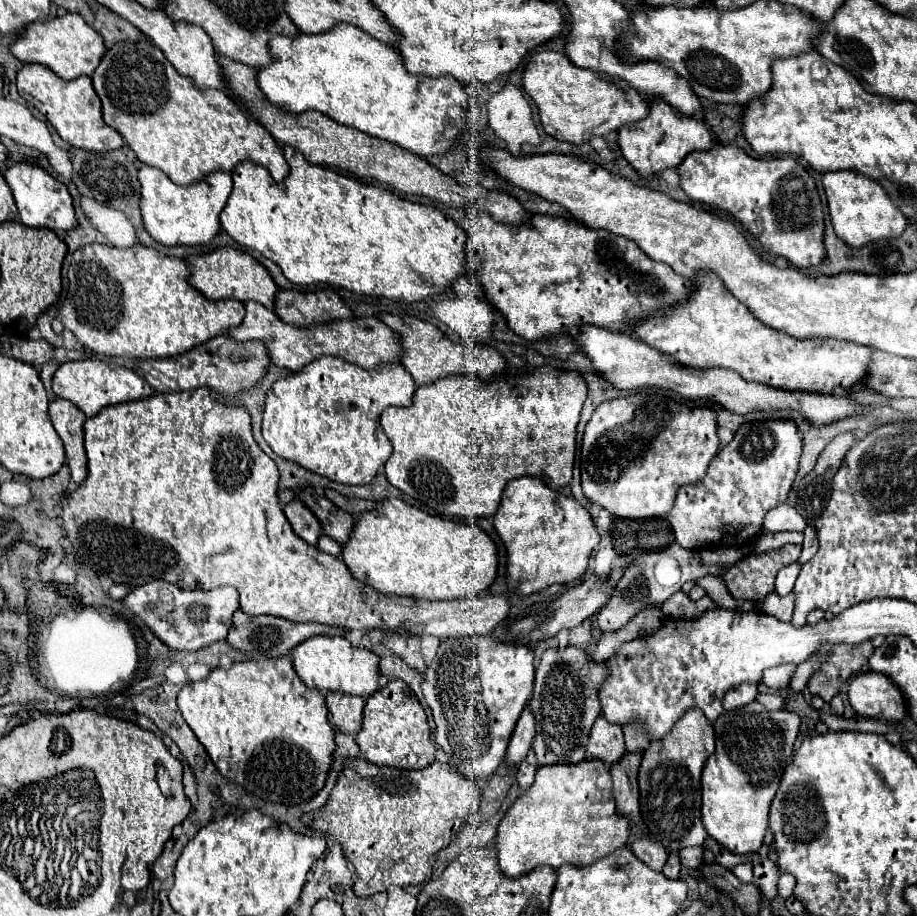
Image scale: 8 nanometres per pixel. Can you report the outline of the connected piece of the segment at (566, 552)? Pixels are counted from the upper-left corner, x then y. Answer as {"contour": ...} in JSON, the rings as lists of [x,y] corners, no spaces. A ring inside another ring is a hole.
{"contour":[[[536,477],[512,479],[494,515],[494,527],[506,549],[506,585],[518,597],[534,595],[554,583],[568,585],[582,577],[600,535],[590,513],[560,491],[548,489]]]}

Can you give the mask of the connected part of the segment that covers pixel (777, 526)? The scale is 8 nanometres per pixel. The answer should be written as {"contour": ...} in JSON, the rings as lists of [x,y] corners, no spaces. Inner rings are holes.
{"contour":[[[786,503],[780,505],[780,509],[772,509],[768,517],[764,519],[764,531],[804,531],[806,521],[800,517],[800,513],[794,507],[788,507]]]}

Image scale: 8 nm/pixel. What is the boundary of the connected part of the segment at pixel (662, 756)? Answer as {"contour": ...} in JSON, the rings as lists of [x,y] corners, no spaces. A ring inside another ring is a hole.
{"contour":[[[690,709],[690,713],[686,713],[670,733],[660,741],[652,741],[644,751],[638,773],[642,817],[648,833],[670,853],[692,845],[700,847],[706,839],[706,831],[700,821],[700,775],[712,753],[714,729],[710,721],[704,721],[704,713],[700,713],[700,709]]]}

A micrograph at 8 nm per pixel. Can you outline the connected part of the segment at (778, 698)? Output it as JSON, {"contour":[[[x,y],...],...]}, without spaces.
{"contour":[[[760,693],[758,703],[766,705],[766,707],[768,707],[768,709],[772,709],[772,711],[776,711],[776,709],[782,709],[782,707],[784,707],[784,699],[782,699],[782,695],[780,695],[780,693]]]}

